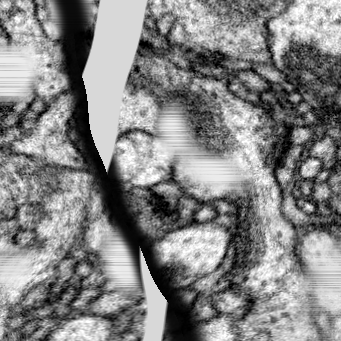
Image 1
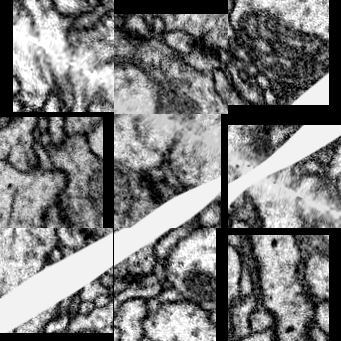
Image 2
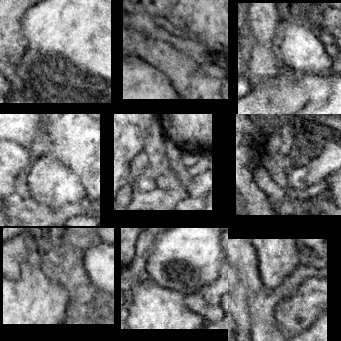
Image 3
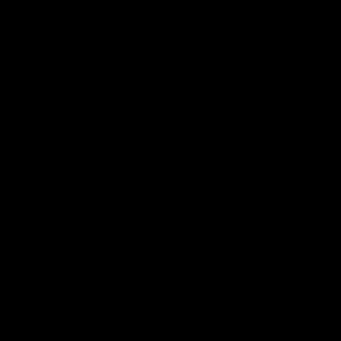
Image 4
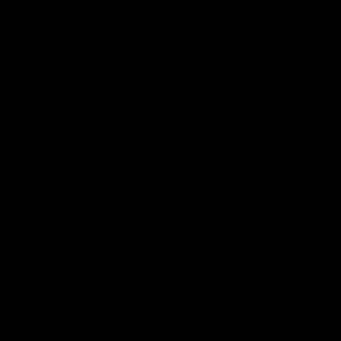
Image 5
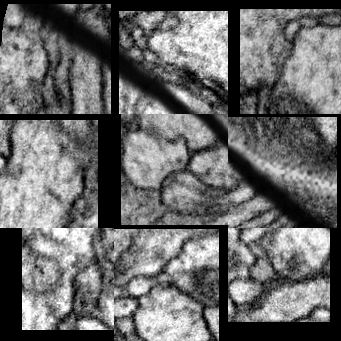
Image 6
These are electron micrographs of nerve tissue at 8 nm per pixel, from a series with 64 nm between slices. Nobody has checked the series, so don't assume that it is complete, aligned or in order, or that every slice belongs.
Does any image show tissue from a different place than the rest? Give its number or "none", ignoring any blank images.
none

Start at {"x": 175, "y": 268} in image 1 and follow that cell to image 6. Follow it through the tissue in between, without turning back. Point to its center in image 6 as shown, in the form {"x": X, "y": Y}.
{"x": 214, "y": 270}

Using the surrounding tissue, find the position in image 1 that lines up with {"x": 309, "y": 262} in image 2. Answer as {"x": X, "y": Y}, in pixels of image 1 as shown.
{"x": 302, "y": 238}

